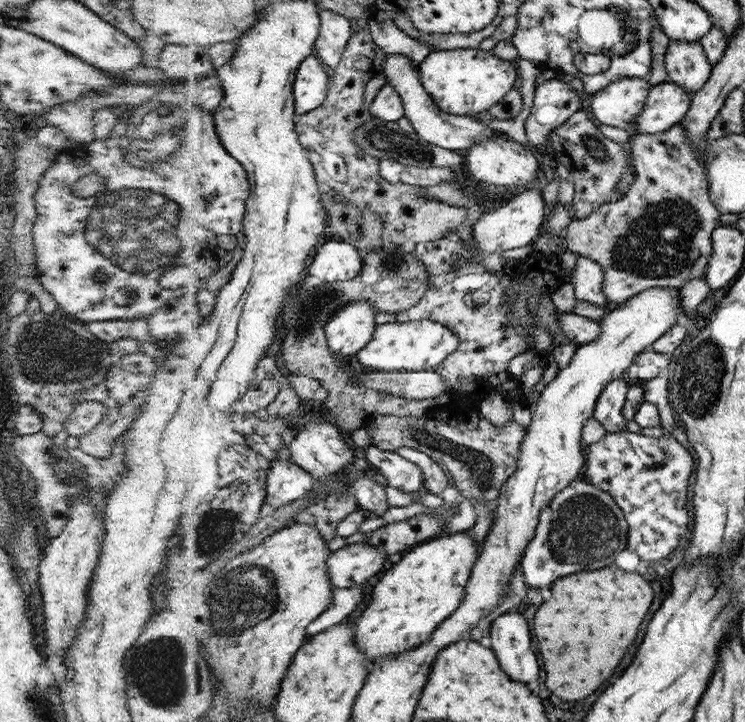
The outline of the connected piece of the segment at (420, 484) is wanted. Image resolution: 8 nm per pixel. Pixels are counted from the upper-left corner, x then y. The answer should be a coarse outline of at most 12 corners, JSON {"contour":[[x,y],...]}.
{"contour":[[372,444],[367,458],[403,493],[422,494],[421,503],[440,508],[428,491],[425,472],[400,452]]}

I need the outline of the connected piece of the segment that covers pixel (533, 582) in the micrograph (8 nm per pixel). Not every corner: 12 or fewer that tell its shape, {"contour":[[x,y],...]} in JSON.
{"contour":[[572,479],[520,560],[527,586],[592,572],[626,548],[614,497]]}

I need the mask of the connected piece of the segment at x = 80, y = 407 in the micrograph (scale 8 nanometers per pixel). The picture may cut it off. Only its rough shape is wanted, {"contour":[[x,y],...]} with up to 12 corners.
{"contour":[[80,401],[64,429],[79,439],[97,427],[106,408],[100,401]]}

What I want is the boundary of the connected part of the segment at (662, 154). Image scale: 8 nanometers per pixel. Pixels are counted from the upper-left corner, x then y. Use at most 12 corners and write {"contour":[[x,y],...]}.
{"contour":[[676,124],[568,224],[614,306],[706,270],[720,212]]}

